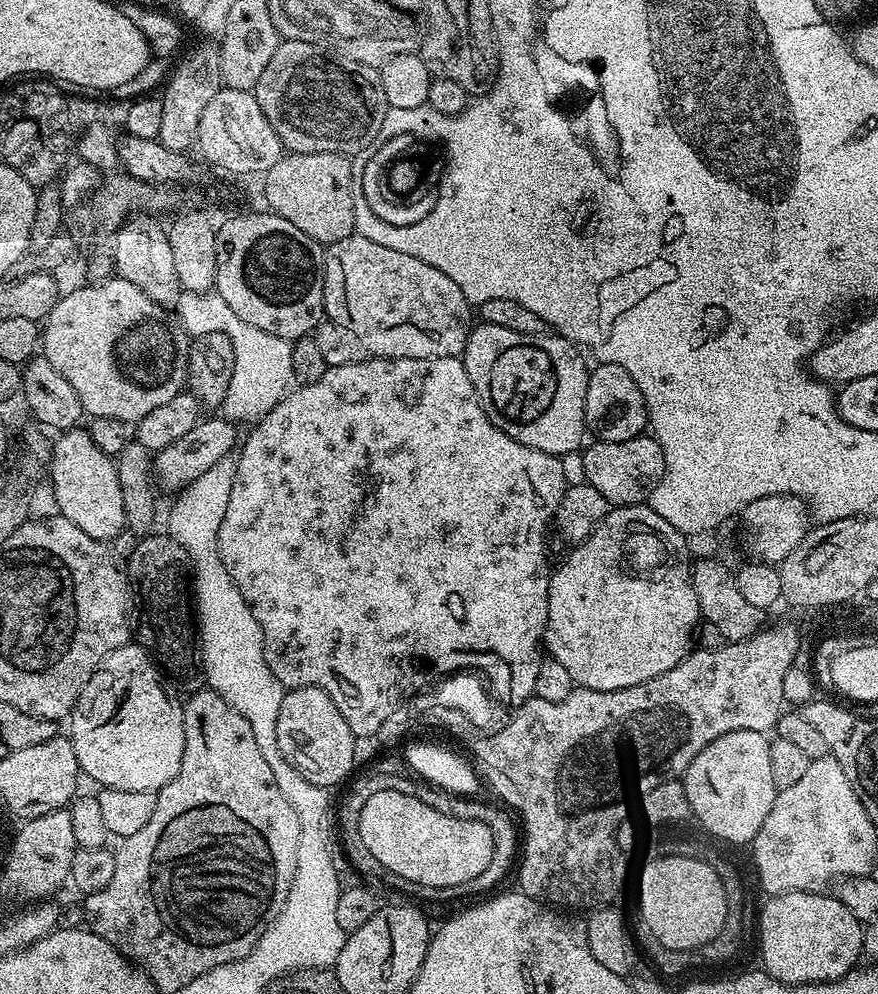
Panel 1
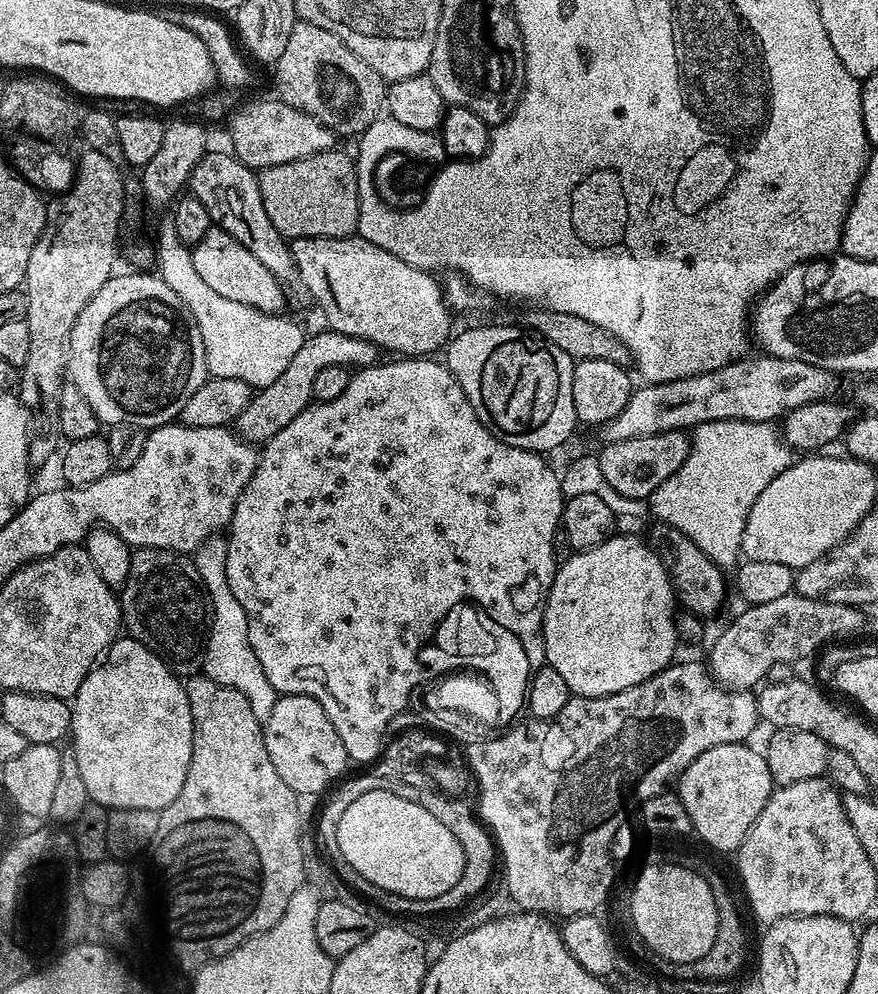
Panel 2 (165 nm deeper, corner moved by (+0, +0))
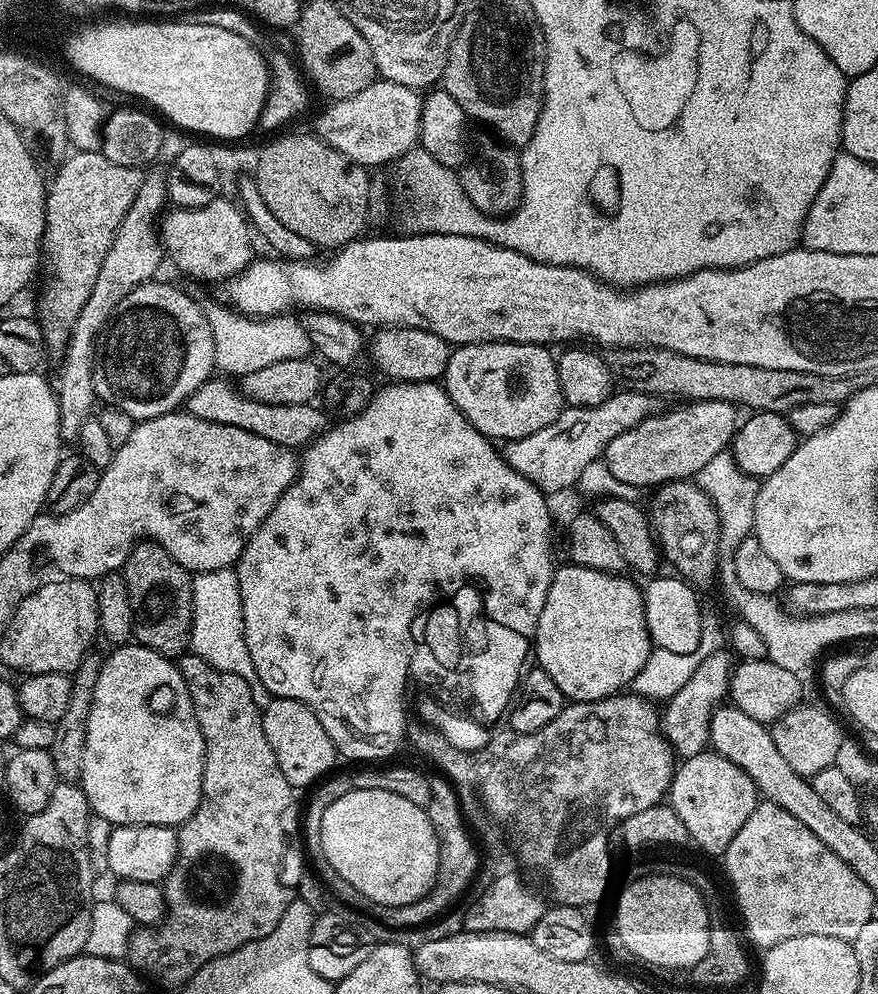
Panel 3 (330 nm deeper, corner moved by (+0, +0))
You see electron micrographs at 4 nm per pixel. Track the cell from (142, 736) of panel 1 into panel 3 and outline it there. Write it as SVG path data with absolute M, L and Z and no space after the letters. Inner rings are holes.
M129 642L113 647L112 653L104 656L102 670L98 670L98 682L94 685L94 698L90 702L90 718L86 722L86 754L82 758L82 770L78 781L88 799L89 809L95 815L106 818L114 826L118 824L145 824L146 826L166 826L184 824L194 814L202 794L202 770L204 769L204 739L194 714L190 690L182 682L179 667L169 657L158 654L144 644Z

